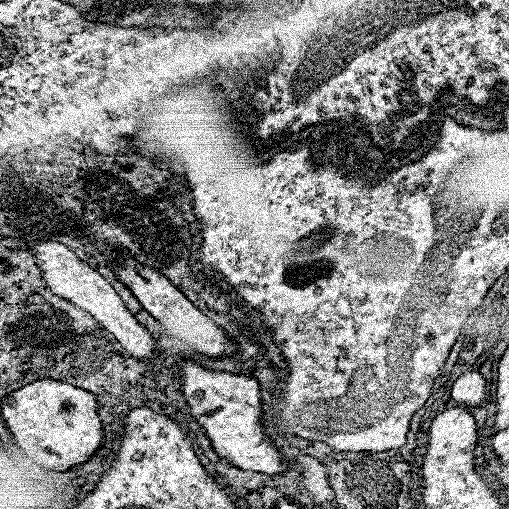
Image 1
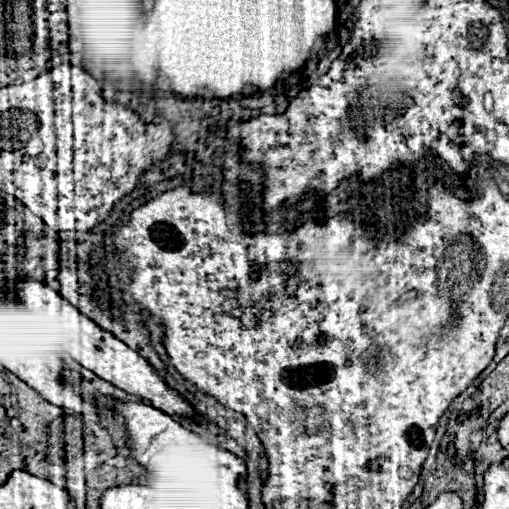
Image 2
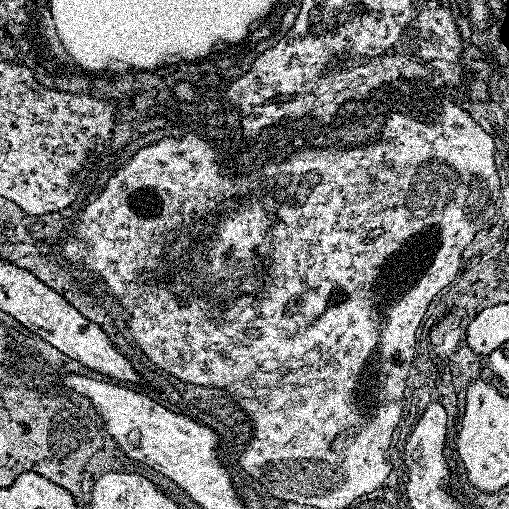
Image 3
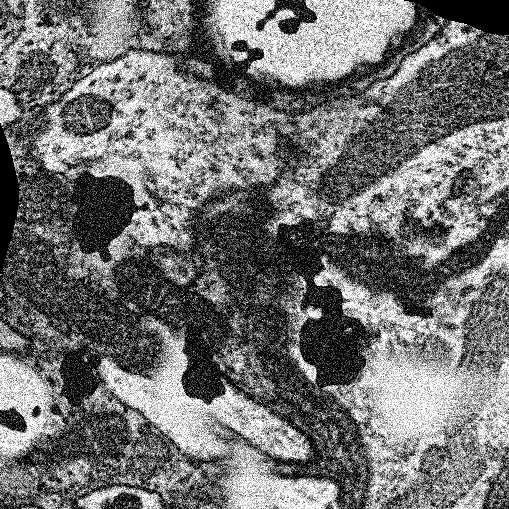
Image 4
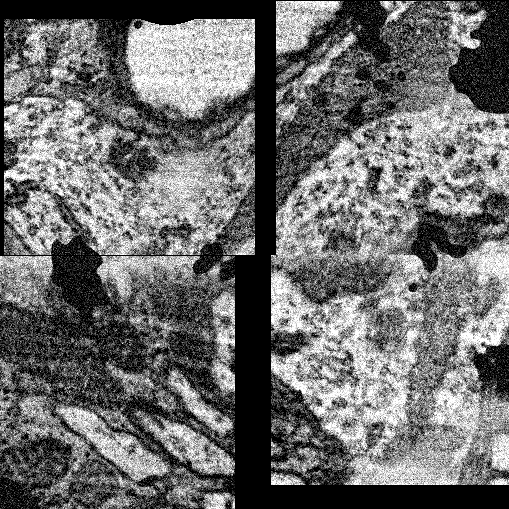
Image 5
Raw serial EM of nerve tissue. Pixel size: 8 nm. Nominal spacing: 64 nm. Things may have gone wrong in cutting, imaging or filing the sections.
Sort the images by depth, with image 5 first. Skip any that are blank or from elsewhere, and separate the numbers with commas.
5, 4, 1, 2, 3

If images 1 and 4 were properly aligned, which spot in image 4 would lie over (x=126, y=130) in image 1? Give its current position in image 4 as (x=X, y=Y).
(x=165, y=217)

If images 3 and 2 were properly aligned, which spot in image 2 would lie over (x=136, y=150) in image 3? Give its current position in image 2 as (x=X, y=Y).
(x=156, y=185)

